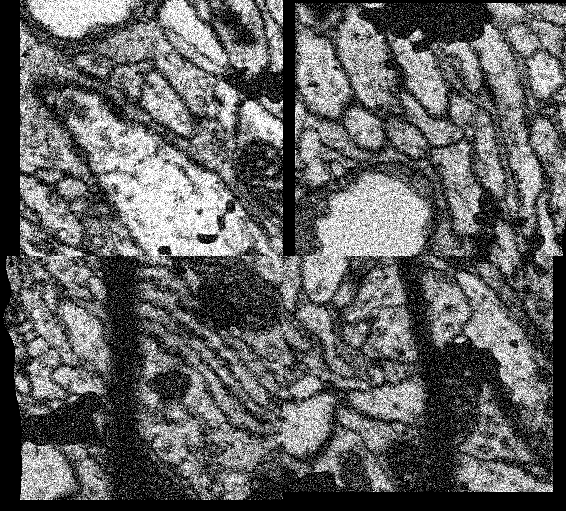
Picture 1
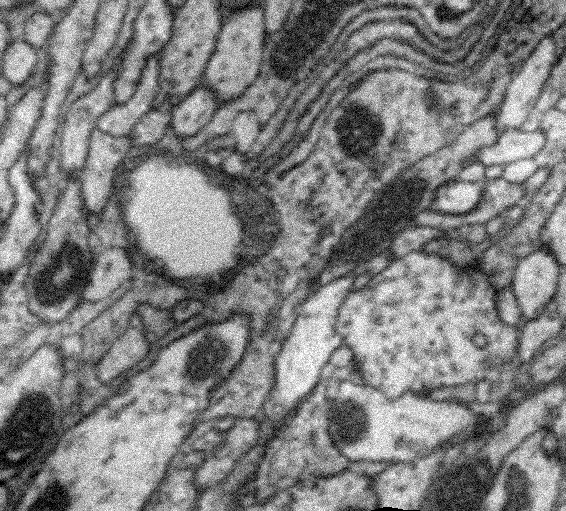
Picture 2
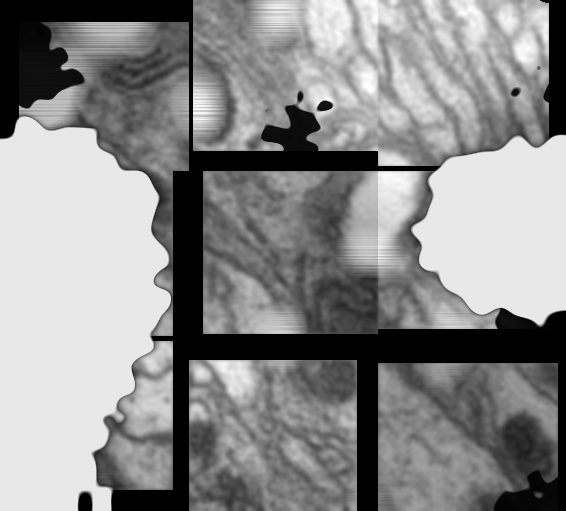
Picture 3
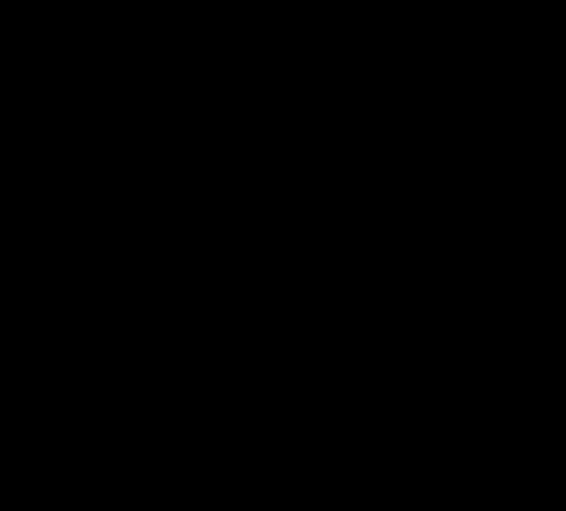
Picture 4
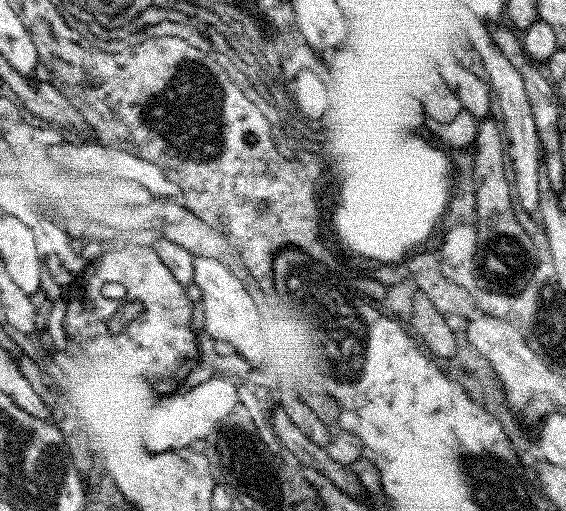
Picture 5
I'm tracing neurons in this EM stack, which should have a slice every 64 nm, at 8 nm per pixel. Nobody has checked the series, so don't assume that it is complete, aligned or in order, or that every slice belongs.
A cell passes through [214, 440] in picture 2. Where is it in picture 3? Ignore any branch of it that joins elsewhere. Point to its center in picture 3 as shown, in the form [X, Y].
[335, 462]

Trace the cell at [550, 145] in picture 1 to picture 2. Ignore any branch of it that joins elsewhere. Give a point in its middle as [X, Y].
[25, 114]

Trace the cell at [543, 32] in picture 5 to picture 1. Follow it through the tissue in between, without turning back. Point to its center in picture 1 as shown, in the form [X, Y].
[546, 77]

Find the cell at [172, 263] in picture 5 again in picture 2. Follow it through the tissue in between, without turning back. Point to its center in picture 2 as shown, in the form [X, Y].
[412, 239]

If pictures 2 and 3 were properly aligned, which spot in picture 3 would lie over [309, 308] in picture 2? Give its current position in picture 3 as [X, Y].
[270, 301]

